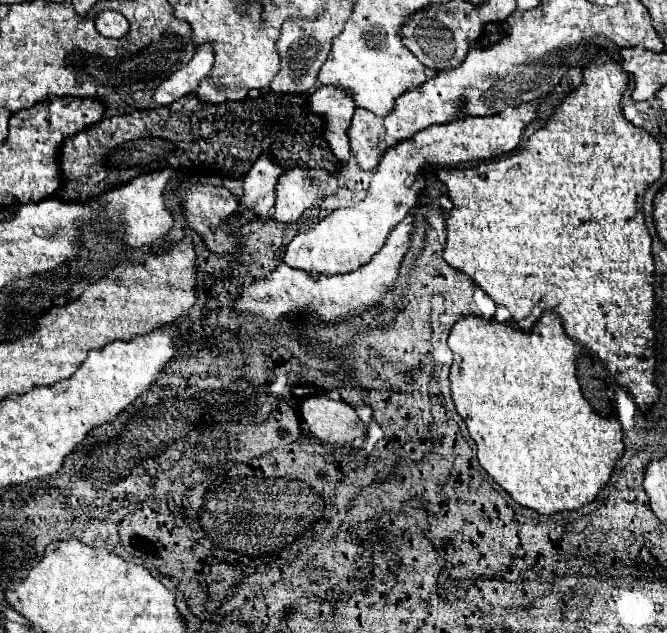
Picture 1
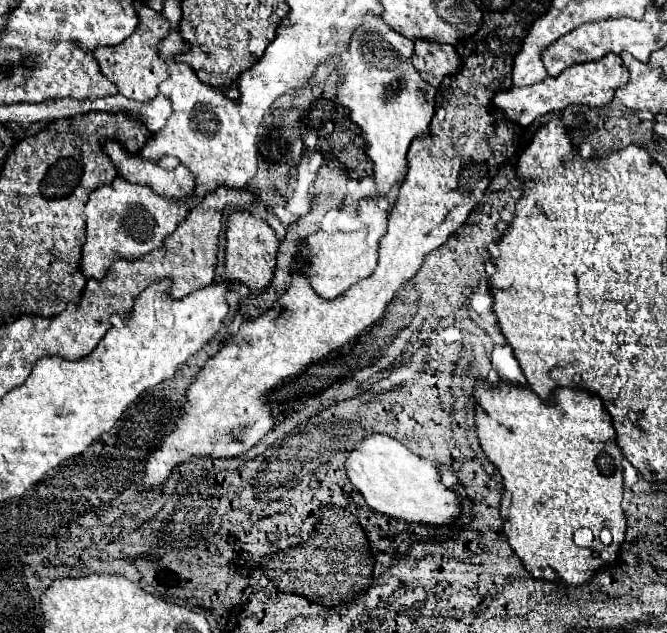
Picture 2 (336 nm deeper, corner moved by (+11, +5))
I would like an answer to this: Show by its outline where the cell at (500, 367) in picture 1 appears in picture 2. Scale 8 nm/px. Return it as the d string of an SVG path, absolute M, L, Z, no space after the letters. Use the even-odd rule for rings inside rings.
M483 378L475 380L471 398L475 400L475 432L481 450L503 478L503 532L511 548L523 560L527 572L535 578L579 586L585 584L601 566L615 562L619 544L625 538L625 516L621 508L621 450L615 442L613 420L603 408L601 398L579 388L555 388L551 400L545 402L527 386L513 382L497 382L495 386L489 386ZM581 526L593 530L595 540L591 548L579 548L573 542L573 532ZM603 528L609 528L613 536L609 546L603 546L599 538Z

